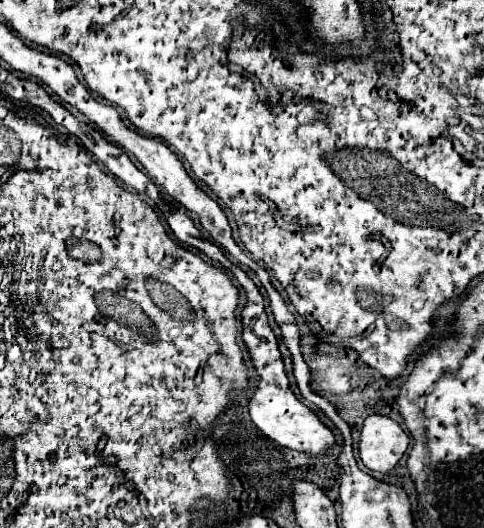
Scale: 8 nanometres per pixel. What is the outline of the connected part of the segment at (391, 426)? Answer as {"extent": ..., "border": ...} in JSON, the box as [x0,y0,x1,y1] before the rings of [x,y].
{"extent":[359,416,409,472],"border":[[[369,416],[363,422],[363,430],[361,430],[361,438],[359,438],[359,458],[369,470],[389,472],[399,462],[399,458],[403,456],[407,446],[409,446],[409,436],[401,430],[401,426],[395,420],[391,420],[387,416],[377,420],[377,416]]]}

